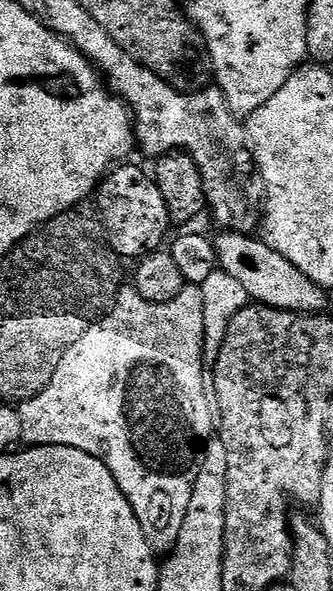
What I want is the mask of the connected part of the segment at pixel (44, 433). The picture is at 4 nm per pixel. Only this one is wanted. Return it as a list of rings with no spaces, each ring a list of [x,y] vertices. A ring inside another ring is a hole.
[[[121,286],[113,300],[111,307],[101,316],[99,321],[93,324],[67,349],[66,355],[62,355],[62,363],[58,363],[58,371],[50,379],[50,383],[42,390],[38,396],[29,401],[23,402],[19,406],[19,413],[22,425],[23,444],[28,447],[38,445],[61,445],[62,447],[74,447],[83,453],[89,453],[91,457],[102,458],[104,466],[110,471],[114,483],[122,491],[122,495],[130,503],[138,523],[142,527],[145,537],[148,539],[149,547],[162,549],[173,542],[176,526],[184,520],[187,507],[190,504],[194,466],[198,461],[197,446],[192,446],[194,442],[192,418],[201,409],[209,407],[210,397],[200,384],[205,384],[206,377],[200,373],[188,373],[188,360],[197,365],[203,364],[204,351],[204,328],[201,320],[189,321],[192,314],[197,314],[198,305],[195,300],[189,301],[187,294],[180,294],[174,300],[164,304],[151,304],[148,300],[142,299],[133,286]]]

